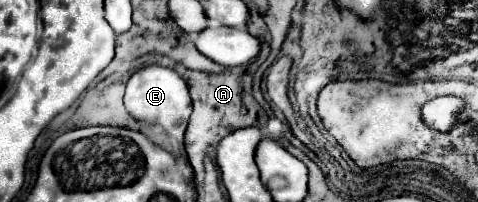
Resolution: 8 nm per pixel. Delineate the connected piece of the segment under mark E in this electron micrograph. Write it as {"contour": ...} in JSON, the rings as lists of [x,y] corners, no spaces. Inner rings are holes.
{"contour":[[[147,65],[135,71],[127,81],[125,107],[135,119],[151,123],[151,125],[161,125],[165,133],[171,135],[179,143],[179,149],[183,153],[181,143],[183,143],[183,133],[191,115],[191,97],[189,97],[187,83],[173,69],[161,67],[161,65]]]}

